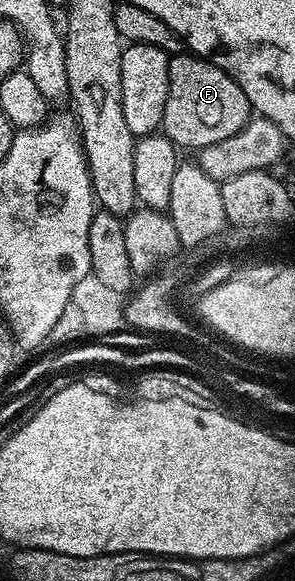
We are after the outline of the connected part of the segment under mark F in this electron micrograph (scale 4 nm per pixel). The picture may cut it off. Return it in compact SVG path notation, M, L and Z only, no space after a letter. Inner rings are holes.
M187 51L171 57L169 99L165 99L161 133L180 150L198 151L209 143L221 143L221 139L229 139L229 135L241 131L252 117L245 91L221 67Z

